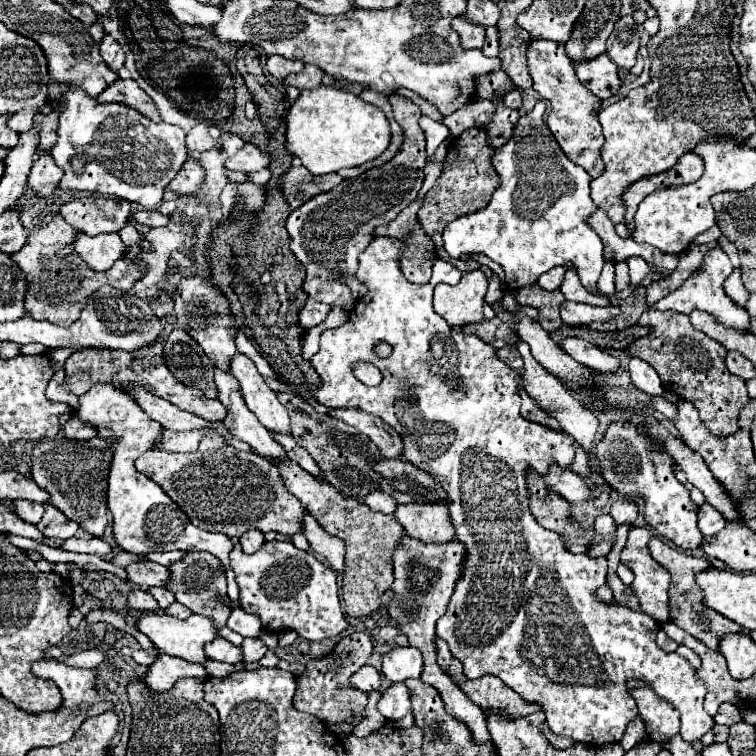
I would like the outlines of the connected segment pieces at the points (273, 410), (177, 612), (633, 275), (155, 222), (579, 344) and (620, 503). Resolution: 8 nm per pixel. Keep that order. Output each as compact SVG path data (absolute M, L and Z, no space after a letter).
M236 353L230 359L230 373L240 381L242 397L258 421L270 431L290 433L286 407L278 401L278 393L272 391L264 377L258 373L254 361L244 353Z
M174 601L170 607L166 607L164 613L170 615L170 617L178 617L178 619L188 619L188 617L192 615L192 611L186 609L186 607L184 607L182 603L178 603L178 601Z
M628 257L626 263L630 267L630 289L634 291L642 283L642 279L650 273L650 267L642 257Z
M142 209L142 211L132 213L130 219L136 223L142 223L142 225L148 225L148 227L164 227L166 221L170 219L170 215L162 215L158 209L154 209L154 211Z
M568 337L560 343L562 349L566 349L566 353L570 353L578 363L592 367L596 371L602 373L616 373L620 369L620 359L598 349L596 345L588 343L586 339L578 339L578 337Z
M618 499L610 507L610 515L616 523L632 523L638 515L638 505L634 499Z

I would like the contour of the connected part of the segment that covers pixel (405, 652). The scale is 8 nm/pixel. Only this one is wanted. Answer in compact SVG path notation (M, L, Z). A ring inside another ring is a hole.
M394 647L382 659L382 673L392 681L400 683L408 677L420 677L424 667L422 653L416 647Z

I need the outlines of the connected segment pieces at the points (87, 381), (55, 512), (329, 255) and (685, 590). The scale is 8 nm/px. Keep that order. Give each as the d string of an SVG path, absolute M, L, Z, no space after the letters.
M156 341L150 349L140 349L138 353L122 353L122 351L110 351L110 349L84 349L80 353L72 353L66 359L64 365L66 377L62 381L62 387L68 389L74 395L84 395L92 383L112 383L114 387L130 387L130 385L142 385L150 393L170 401L182 411L190 411L206 421L224 421L228 411L218 399L204 397L198 389L182 385L178 379L172 377L170 369L166 367L162 359L162 341Z
M46 505L46 513L42 521L36 525L44 537L58 537L58 539L70 539L78 531L78 523L70 521L60 509L54 505Z
M392 93L390 95L390 103L394 109L394 119L400 123L400 127L406 133L404 145L402 149L396 153L394 159L390 159L386 165L382 167L374 167L366 173L362 173L356 179L344 179L340 185L336 185L334 189L320 193L318 197L312 197L310 201L306 201L304 205L300 205L298 209L294 209L286 221L286 229L290 233L290 249L292 253L300 259L300 263L306 269L306 279L304 279L304 291L326 305L338 305L338 307L346 307L348 303L352 303L352 291L350 287L344 283L348 277L356 275L358 269L358 255L370 245L370 241L374 239L374 229L378 225L384 225L388 221L392 221L404 207L408 207L416 193L422 187L422 179L424 179L424 165L426 165L426 135L418 125L418 119L422 117L422 111L416 103L412 103L410 99Z
M654 537L650 541L650 553L672 575L672 583L670 583L670 591L668 591L670 593L670 621L674 621L680 629L684 629L692 637L698 637L712 651L718 651L720 639L724 635L728 635L728 633L742 633L740 625L736 625L728 617L724 617L724 615L720 615L714 609L704 605L704 593L702 593L702 589L696 583L696 575L702 573L704 569L712 567L712 563L708 559L692 557L692 555L686 555L686 553L678 553L678 551L674 551L674 547L670 547L668 543L664 543L658 537Z

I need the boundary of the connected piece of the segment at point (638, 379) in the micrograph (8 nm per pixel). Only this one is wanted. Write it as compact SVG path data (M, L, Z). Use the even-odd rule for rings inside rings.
M632 357L628 369L630 369L630 377L632 377L632 383L634 383L636 389L648 393L650 397L656 397L656 395L664 393L664 387L660 383L658 373L646 361L642 361L638 357Z

